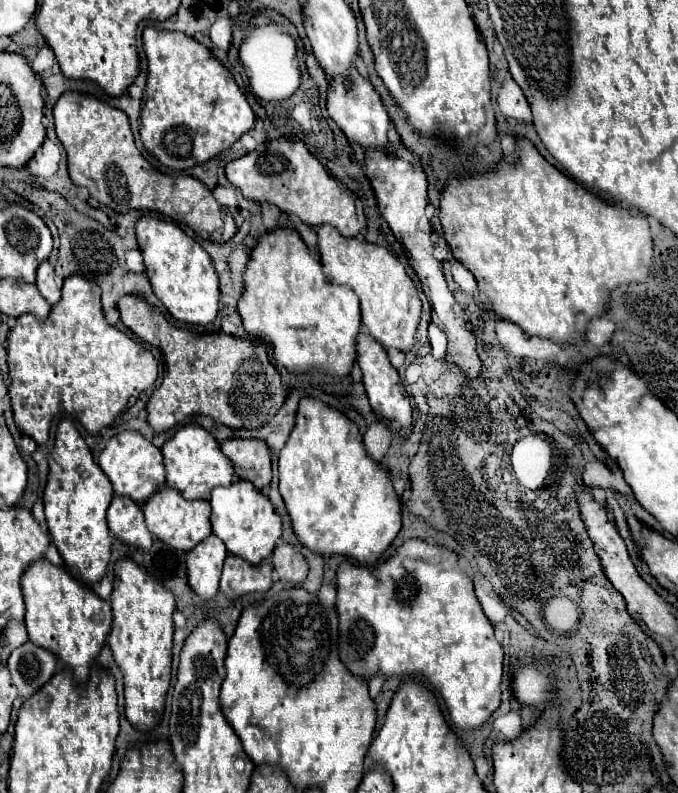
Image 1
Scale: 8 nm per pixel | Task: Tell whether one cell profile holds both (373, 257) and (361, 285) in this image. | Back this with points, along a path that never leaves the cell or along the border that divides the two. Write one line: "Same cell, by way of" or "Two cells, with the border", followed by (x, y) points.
Same cell, by way of (368, 271)

